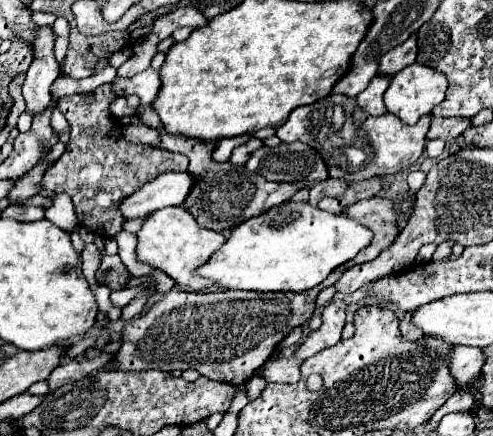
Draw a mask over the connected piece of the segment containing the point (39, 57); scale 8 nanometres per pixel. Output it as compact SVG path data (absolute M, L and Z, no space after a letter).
M41 25L35 31L33 45L33 61L27 69L27 77L23 83L23 97L27 109L35 115L51 101L51 85L59 77L61 69L53 55L53 35L49 25Z

